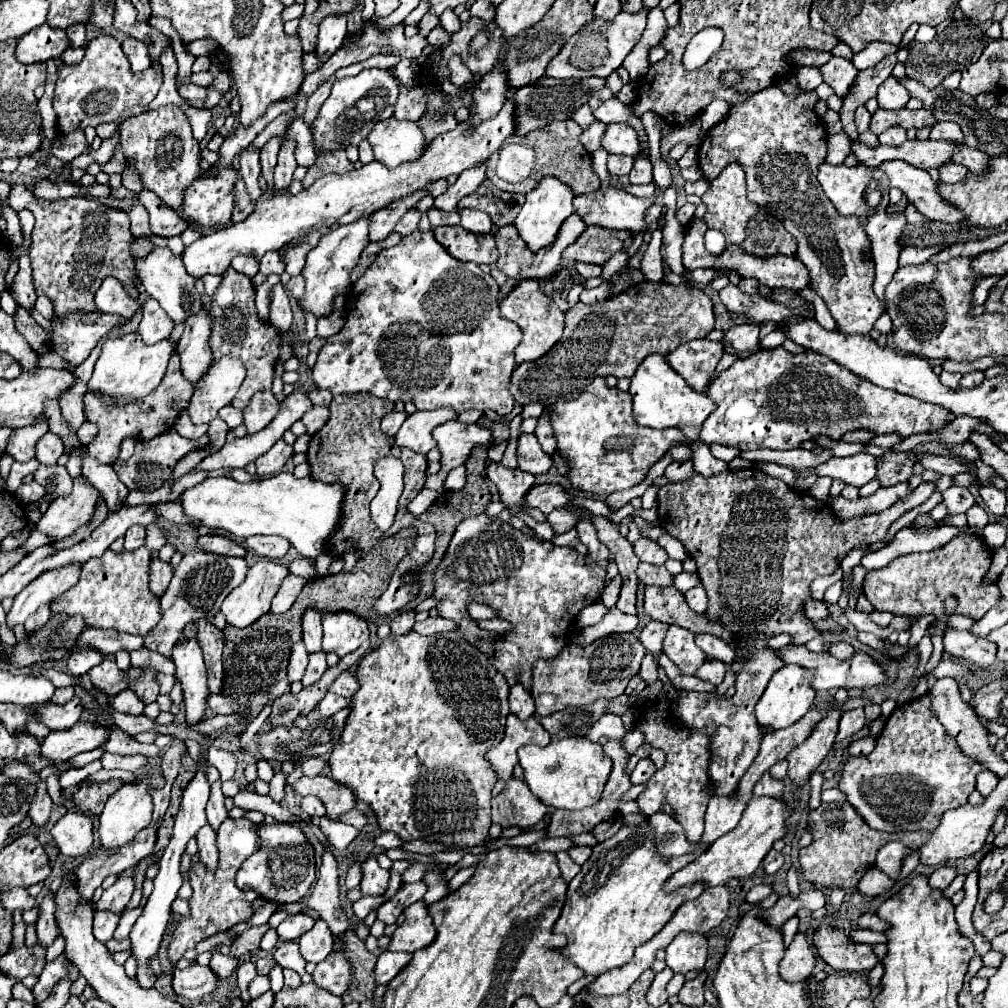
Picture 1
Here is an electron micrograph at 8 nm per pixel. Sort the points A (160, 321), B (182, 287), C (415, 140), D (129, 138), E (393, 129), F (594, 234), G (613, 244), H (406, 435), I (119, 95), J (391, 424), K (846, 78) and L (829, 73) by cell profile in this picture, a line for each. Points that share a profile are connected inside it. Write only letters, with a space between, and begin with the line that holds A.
A
B
C E
D
F G
H
I
J
K L

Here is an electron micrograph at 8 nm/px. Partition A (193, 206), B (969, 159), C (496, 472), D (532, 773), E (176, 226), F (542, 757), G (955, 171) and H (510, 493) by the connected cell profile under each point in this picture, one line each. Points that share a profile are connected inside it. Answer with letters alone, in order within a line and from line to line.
A
B
C H
D F
E
G

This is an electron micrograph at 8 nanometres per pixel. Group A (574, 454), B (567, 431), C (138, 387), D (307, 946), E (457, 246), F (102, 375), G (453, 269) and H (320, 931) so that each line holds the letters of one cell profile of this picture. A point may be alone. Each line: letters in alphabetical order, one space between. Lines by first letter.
A B
C F
D H
E
G

